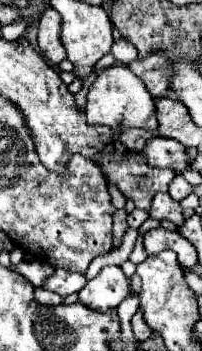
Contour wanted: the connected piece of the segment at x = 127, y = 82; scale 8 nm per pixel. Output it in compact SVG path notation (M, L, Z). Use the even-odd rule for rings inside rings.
M121 63L99 71L99 75L87 95L85 115L87 115L89 125L107 125L113 131L117 131L117 135L131 127L143 127L143 129L157 127L155 101L153 101L151 93L145 89L143 81L133 71L129 71L127 65L121 65Z

